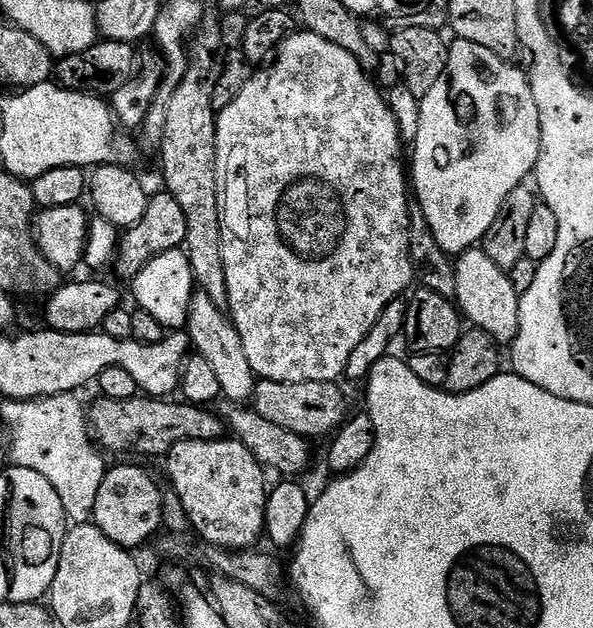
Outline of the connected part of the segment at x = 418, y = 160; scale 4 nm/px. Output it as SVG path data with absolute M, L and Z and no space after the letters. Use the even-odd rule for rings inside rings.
M455 39L447 48L447 68L443 71L443 76L429 89L429 93L421 96L421 121L417 129L417 137L413 144L415 156L409 159L409 183L413 188L413 195L421 205L425 213L425 221L429 221L429 229L433 229L433 237L437 237L437 245L445 249L448 255L458 257L464 251L472 250L476 245L482 244L485 233L489 233L489 225L493 225L493 220L497 213L501 213L501 205L505 205L505 197L513 193L513 189L524 186L523 179L532 174L539 163L539 150L541 149L541 117L537 109L537 101L533 97L531 80L528 72L523 71L514 62L497 57L497 53L489 53L489 49L481 49L481 45L473 45L464 39Z

